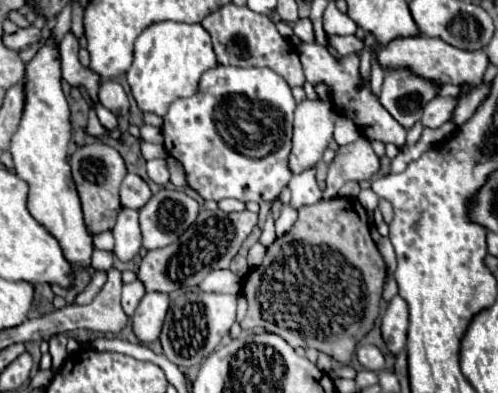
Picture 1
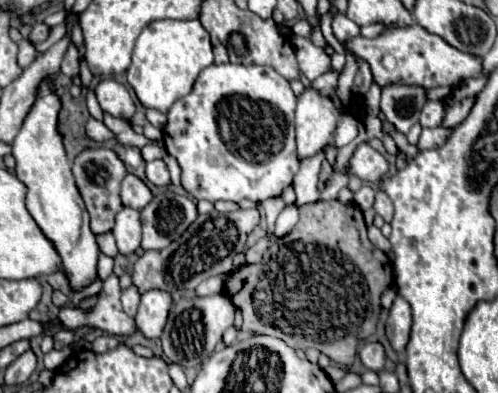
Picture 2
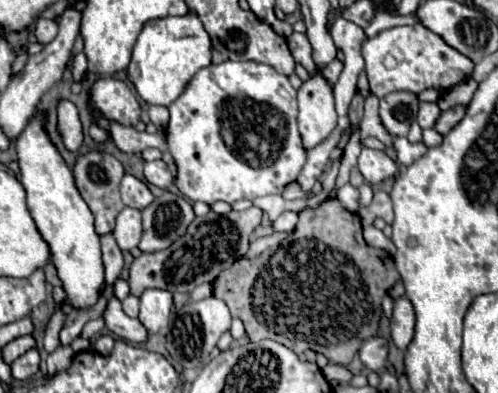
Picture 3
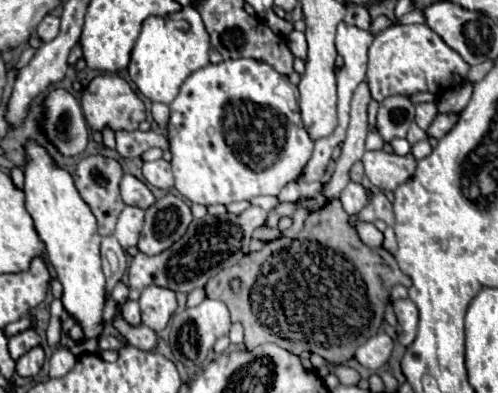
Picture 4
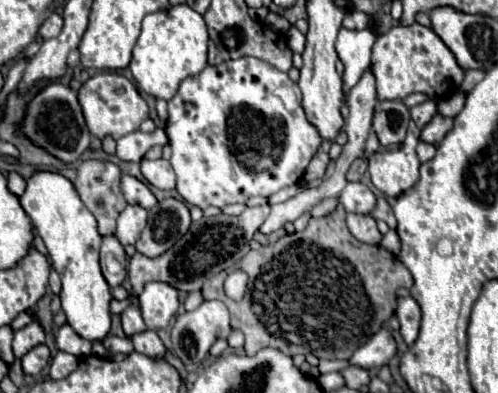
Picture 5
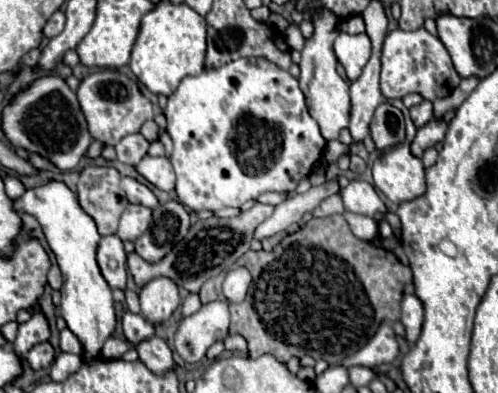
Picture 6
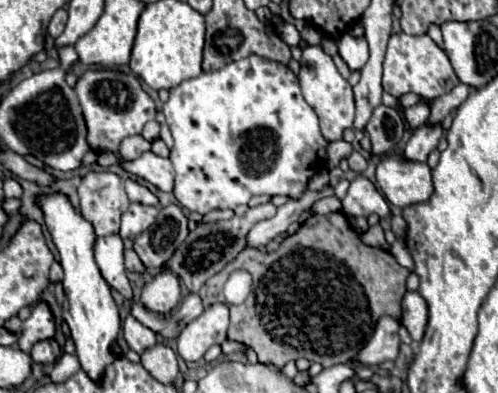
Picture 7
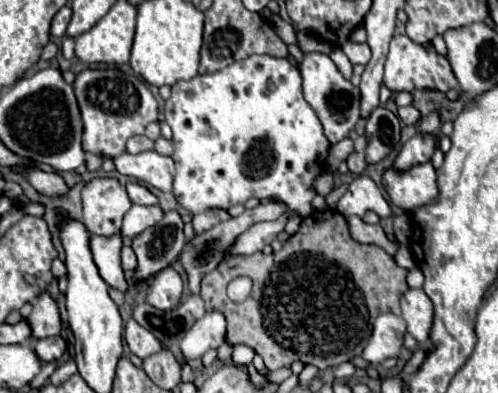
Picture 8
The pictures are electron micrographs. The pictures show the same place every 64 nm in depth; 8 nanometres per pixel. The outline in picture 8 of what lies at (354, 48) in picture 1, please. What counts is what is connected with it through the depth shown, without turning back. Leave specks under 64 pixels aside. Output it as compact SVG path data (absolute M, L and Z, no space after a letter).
M394 36L384 66L384 86L392 92L412 92L412 90L448 92L458 86L458 80L450 68L448 58L440 56L434 50L434 46L424 48L422 44L412 42L408 36Z

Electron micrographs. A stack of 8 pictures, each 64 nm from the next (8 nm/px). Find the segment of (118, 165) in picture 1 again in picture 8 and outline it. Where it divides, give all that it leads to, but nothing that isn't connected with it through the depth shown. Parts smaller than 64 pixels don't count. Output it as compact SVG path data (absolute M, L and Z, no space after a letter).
M92 178L82 188L84 224L92 234L114 236L120 234L122 216L132 202L118 178Z

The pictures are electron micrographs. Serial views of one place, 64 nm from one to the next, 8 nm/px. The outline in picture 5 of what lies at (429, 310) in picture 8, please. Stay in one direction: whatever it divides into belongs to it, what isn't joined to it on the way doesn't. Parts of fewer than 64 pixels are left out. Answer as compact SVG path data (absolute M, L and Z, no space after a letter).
M400 298L396 316L400 320L400 334L408 346L414 344L418 330L420 330L420 306L416 304L414 298Z

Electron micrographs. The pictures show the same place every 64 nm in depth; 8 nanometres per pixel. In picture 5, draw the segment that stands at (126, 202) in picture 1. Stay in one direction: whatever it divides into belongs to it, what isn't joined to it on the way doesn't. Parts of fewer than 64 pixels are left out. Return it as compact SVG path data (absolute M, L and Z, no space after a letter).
M122 176L122 192L124 192L124 198L128 204L138 204L146 210L150 210L152 206L158 204L154 194L148 190L148 186L134 176Z

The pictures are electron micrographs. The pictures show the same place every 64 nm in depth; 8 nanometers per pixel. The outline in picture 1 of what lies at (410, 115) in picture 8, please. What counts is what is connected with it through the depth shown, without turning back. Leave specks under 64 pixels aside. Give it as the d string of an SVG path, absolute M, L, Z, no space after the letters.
M436 96L434 100L430 100L424 106L424 116L422 116L422 124L426 128L440 128L444 122L452 120L452 112L456 110L458 100L456 98L442 98Z

